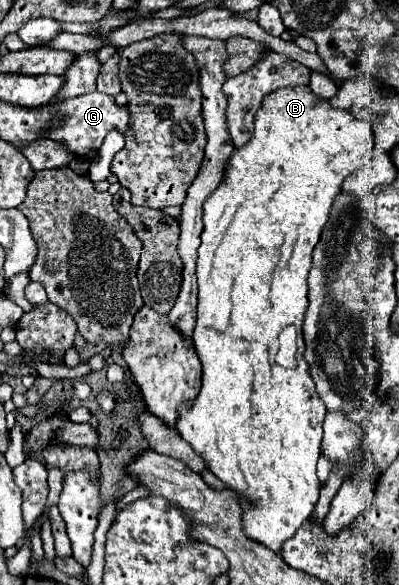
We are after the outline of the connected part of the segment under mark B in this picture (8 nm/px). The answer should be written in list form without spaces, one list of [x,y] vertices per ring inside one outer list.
[[[288,86],[288,88],[274,90],[264,98],[260,110],[256,112],[256,128],[254,128],[252,138],[248,140],[248,144],[234,150],[234,156],[228,160],[228,172],[224,174],[220,186],[204,202],[204,232],[202,232],[202,244],[198,248],[198,266],[196,266],[198,324],[194,326],[194,332],[192,332],[196,352],[202,360],[202,386],[200,386],[196,400],[192,400],[192,404],[184,404],[184,408],[180,408],[180,420],[176,420],[176,430],[204,458],[210,472],[214,472],[230,490],[236,490],[242,496],[244,532],[274,552],[280,552],[282,544],[288,538],[292,538],[296,534],[296,530],[310,518],[310,514],[318,502],[318,492],[320,492],[320,480],[316,476],[316,460],[320,456],[322,422],[326,416],[326,408],[324,408],[324,402],[320,400],[320,396],[316,394],[316,386],[308,374],[308,363],[303,357],[305,343],[302,334],[304,312],[308,308],[306,278],[312,268],[312,250],[320,240],[320,232],[328,220],[330,204],[332,204],[334,196],[340,192],[344,178],[368,162],[368,154],[370,154],[372,146],[374,146],[374,130],[368,122],[352,116],[348,110],[332,108],[330,102],[318,98],[310,90],[310,86]]]

